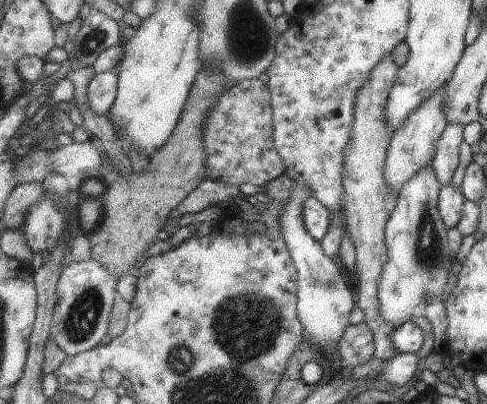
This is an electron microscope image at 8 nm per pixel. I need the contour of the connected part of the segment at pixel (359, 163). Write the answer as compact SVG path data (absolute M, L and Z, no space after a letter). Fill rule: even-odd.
M391 54L384 56L384 60L376 64L370 80L356 96L354 124L350 130L348 148L344 150L344 200L342 202L344 202L344 212L348 218L350 236L356 244L357 260L354 269L358 279L356 306L365 314L364 321L370 326L375 336L375 357L380 358L382 362L393 360L401 354L393 340L398 328L388 324L388 320L384 320L384 314L380 312L380 300L378 300L382 272L389 260L387 226L389 220L392 220L392 214L398 206L401 195L388 186L388 180L384 176L388 150L396 134L396 130L390 130L386 126L386 106L388 106L392 88L396 86L399 74L399 68L392 60Z

